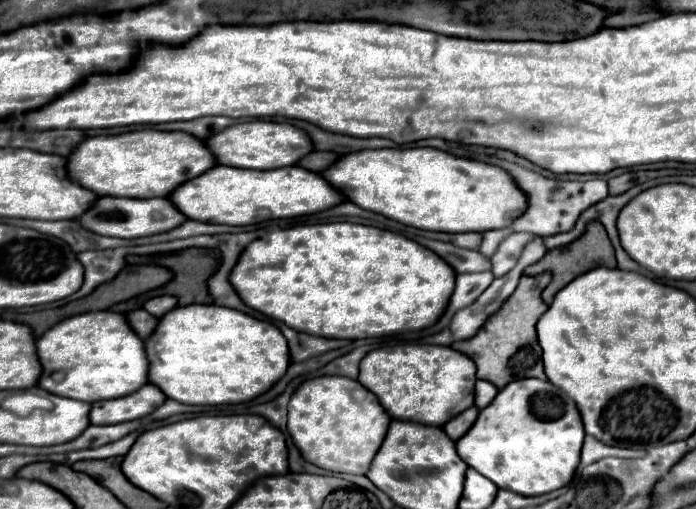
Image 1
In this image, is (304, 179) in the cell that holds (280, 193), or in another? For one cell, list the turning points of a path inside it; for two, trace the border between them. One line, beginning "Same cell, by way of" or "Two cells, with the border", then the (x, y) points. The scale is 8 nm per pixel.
Same cell, by way of (294, 191)

